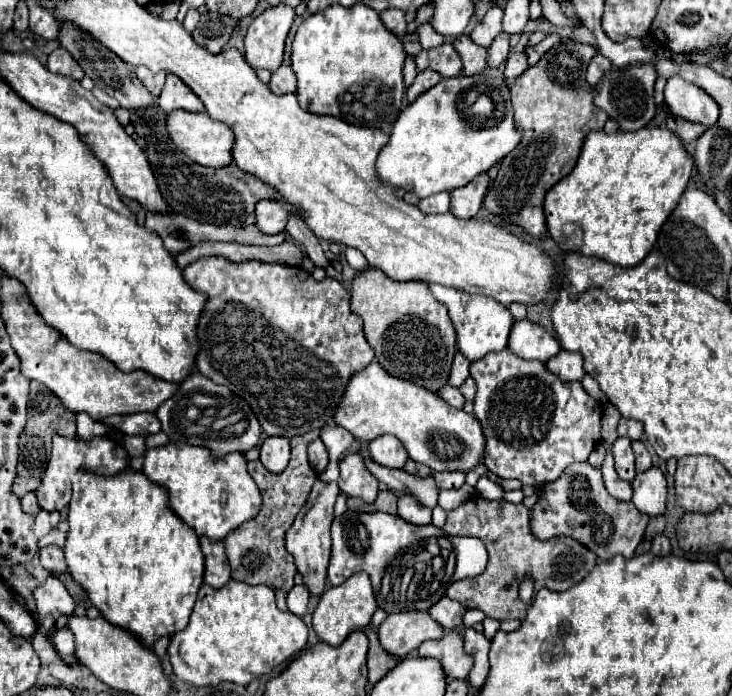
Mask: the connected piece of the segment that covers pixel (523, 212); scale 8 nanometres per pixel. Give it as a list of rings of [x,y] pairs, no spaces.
[[[562,39],[534,67],[526,69],[516,79],[516,83],[510,87],[512,107],[514,107],[514,115],[516,115],[516,125],[522,131],[522,141],[518,143],[518,147],[512,153],[508,153],[502,159],[498,179],[494,181],[494,187],[488,189],[484,207],[494,215],[500,215],[512,223],[518,223],[534,237],[546,235],[546,219],[544,219],[544,209],[542,209],[544,193],[574,169],[586,135],[592,129],[602,129],[604,123],[608,121],[608,115],[592,103],[594,89],[584,81],[588,61],[594,57],[594,53],[596,53],[596,47],[592,47],[592,45]]]

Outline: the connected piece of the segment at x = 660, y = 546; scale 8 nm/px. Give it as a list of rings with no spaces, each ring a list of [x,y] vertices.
[[[656,535],[652,541],[652,553],[658,557],[664,557],[670,553],[670,539],[666,535]]]

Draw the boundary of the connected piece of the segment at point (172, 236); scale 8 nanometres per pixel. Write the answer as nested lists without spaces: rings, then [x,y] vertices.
[[[150,211],[148,217],[146,217],[146,227],[154,233],[160,233],[162,241],[164,241],[164,247],[172,253],[172,255],[178,255],[178,253],[184,253],[188,249],[192,249],[194,245],[198,245],[200,241],[230,241],[230,239],[236,239],[240,243],[250,243],[250,245],[264,245],[264,246],[276,246],[286,241],[285,233],[278,233],[278,235],[264,235],[260,233],[260,229],[256,229],[254,225],[246,227],[246,229],[226,229],[226,227],[214,227],[214,225],[202,225],[202,223],[194,223],[190,221],[188,217],[184,215],[178,215],[174,211],[170,213],[154,213]]]

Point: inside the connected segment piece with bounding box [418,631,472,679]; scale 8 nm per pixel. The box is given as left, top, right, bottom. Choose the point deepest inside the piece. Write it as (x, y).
(450, 650)

